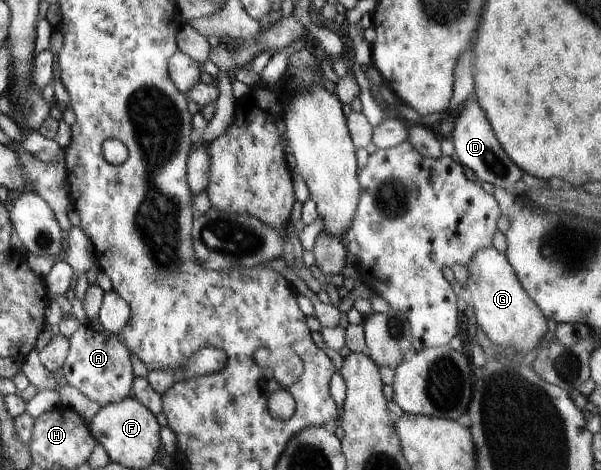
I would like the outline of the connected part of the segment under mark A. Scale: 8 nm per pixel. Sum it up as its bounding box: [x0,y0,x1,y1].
[62,322,135,407]

